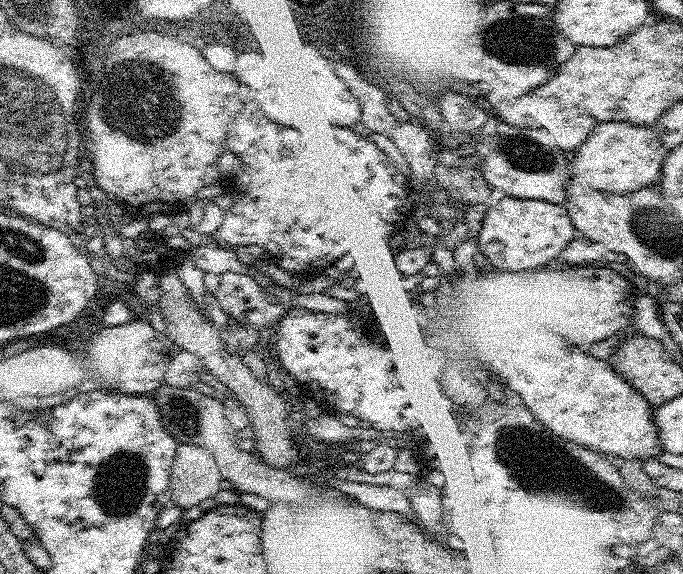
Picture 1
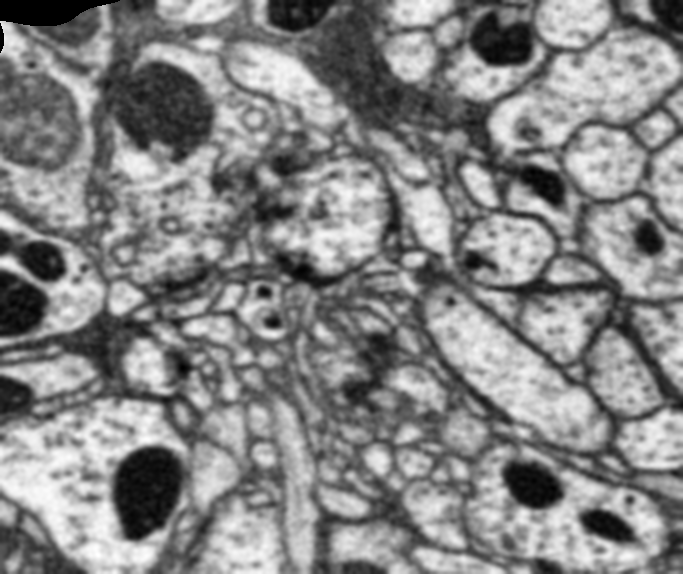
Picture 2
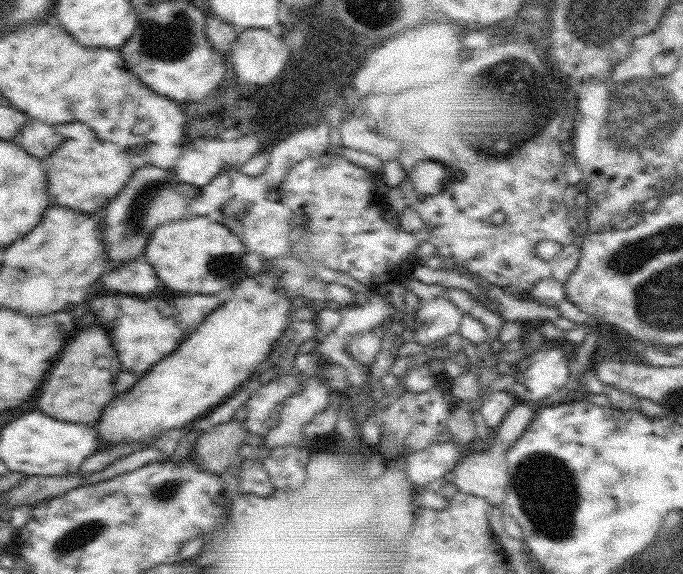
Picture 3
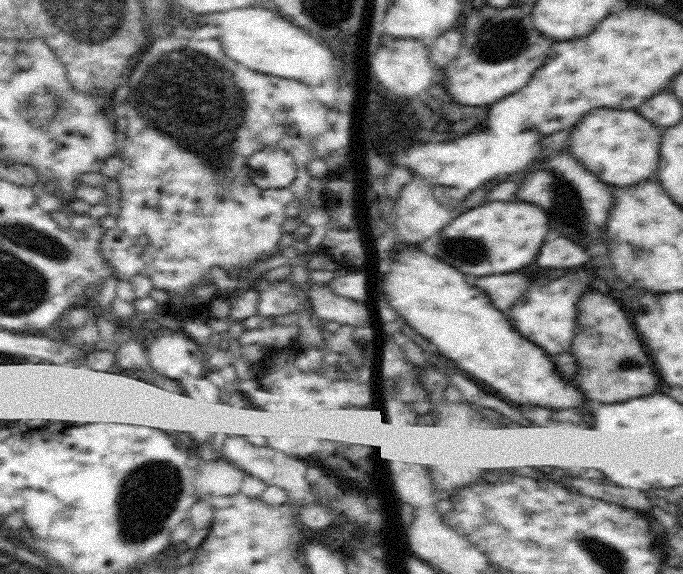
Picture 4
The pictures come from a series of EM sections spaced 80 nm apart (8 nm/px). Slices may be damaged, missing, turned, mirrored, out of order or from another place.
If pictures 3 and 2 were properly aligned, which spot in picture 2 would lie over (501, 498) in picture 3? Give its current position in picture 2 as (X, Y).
(194, 493)

